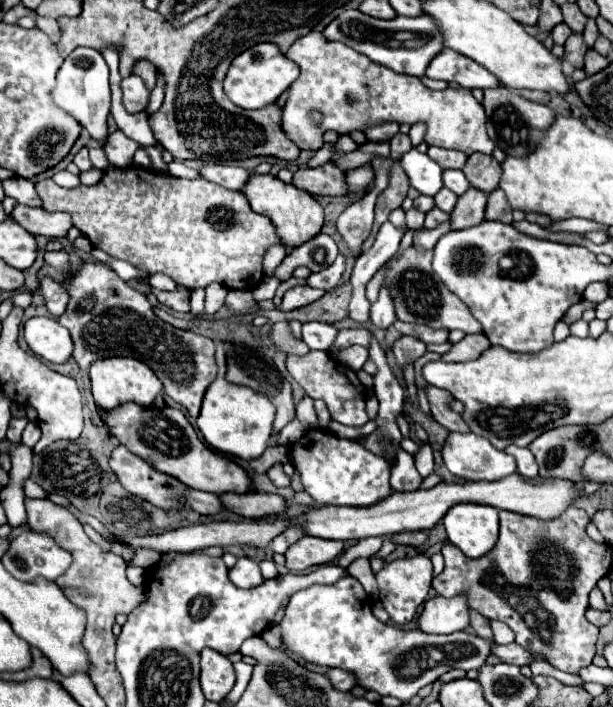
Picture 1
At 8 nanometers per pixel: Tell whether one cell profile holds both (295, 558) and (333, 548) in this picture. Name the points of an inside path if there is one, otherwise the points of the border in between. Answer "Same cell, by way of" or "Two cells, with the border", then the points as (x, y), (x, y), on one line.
Same cell, by way of (314, 558)

